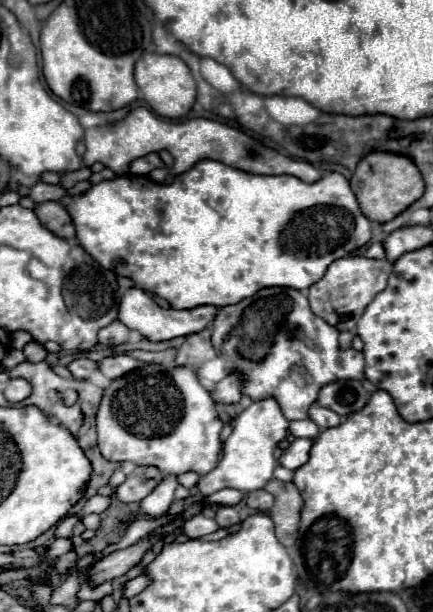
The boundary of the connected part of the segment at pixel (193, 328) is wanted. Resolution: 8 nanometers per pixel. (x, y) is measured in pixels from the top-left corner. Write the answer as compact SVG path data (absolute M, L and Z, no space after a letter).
M130 288L120 302L120 312L118 320L126 324L130 330L138 330L144 338L160 342L160 340L170 340L176 336L188 336L194 332L204 330L214 318L216 318L218 308L216 306L196 306L190 310L172 310L172 308L160 308L152 296L140 288Z

